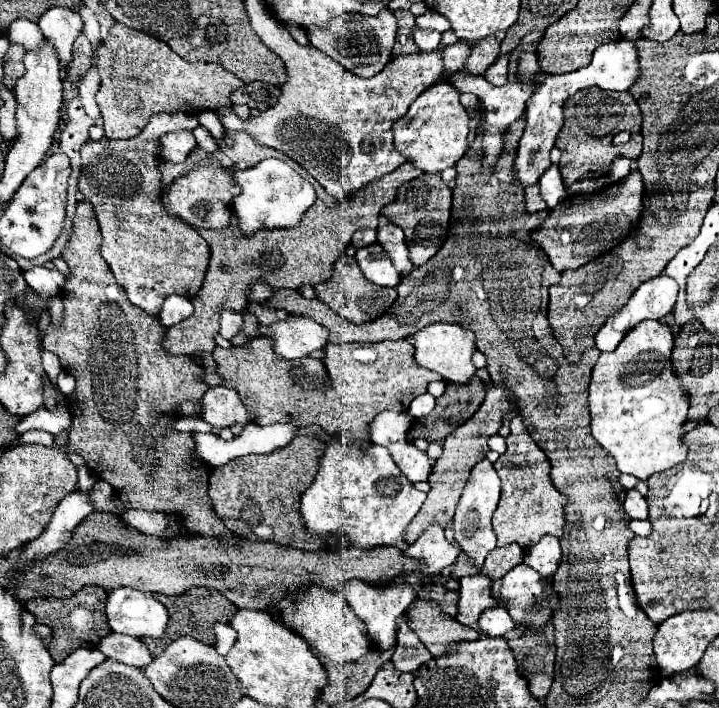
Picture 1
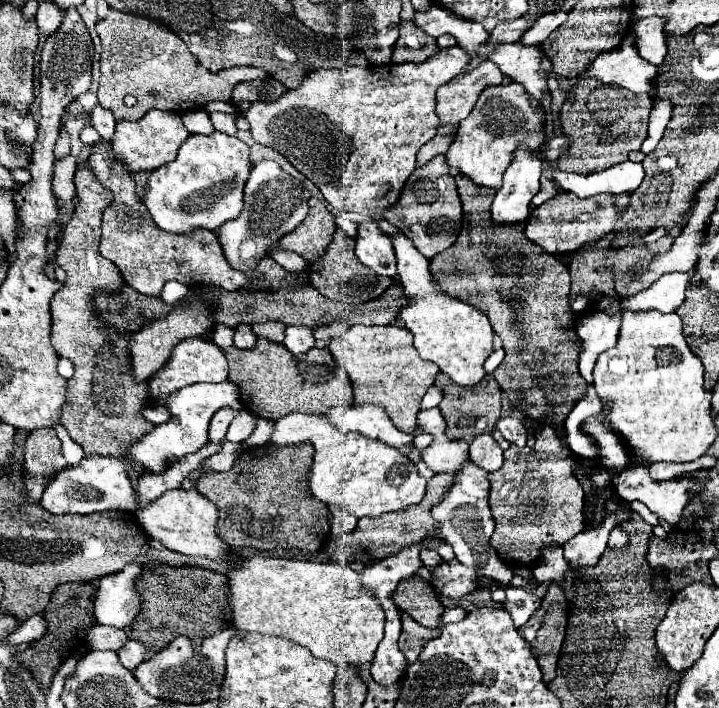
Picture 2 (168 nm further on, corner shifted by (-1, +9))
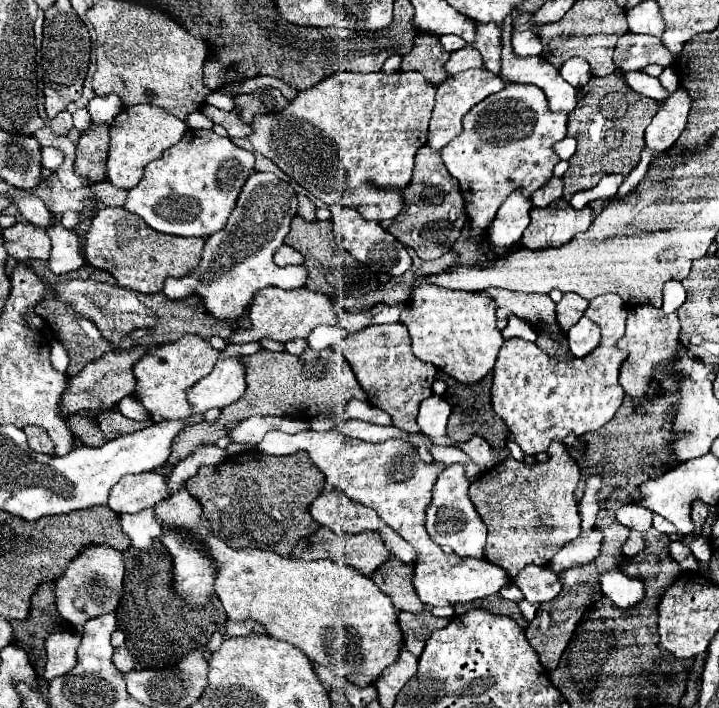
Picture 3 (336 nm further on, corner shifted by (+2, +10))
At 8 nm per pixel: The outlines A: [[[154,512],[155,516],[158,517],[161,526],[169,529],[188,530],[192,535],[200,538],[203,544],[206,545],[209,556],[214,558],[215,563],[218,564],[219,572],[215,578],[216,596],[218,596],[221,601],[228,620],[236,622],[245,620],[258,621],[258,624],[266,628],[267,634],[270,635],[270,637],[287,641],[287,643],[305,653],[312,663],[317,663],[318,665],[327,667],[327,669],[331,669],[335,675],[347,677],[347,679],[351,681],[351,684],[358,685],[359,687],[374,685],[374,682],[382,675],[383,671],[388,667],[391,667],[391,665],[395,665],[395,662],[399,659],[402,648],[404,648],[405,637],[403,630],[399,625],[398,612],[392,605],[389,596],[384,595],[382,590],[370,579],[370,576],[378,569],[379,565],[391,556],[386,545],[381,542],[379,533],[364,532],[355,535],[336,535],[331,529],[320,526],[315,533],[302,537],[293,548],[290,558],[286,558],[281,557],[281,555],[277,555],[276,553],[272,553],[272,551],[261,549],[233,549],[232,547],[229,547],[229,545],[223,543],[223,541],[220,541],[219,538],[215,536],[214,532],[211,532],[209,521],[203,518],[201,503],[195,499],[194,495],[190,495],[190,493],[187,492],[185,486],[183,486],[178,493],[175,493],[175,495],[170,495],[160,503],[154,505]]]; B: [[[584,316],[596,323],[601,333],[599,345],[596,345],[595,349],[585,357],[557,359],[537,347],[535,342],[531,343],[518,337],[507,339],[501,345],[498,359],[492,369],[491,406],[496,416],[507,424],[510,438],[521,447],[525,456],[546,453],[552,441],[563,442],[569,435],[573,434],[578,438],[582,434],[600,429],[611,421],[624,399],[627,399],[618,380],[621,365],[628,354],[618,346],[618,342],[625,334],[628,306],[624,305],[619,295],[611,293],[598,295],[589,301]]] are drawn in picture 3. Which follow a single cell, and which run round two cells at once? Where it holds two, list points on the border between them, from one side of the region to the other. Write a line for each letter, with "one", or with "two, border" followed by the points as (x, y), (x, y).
A: two, border (290, 558), (329, 558), (340, 564), (346, 564), (369, 577)
B: one

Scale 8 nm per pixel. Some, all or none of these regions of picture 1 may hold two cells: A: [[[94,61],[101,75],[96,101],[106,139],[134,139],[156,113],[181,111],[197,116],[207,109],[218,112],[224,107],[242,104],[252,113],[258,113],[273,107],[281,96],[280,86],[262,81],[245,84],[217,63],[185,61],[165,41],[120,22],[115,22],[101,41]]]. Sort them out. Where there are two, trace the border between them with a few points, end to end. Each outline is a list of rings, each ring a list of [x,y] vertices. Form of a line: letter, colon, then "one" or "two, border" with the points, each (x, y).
A: two, border (246, 84), (239, 86), (229, 95), (232, 105)

